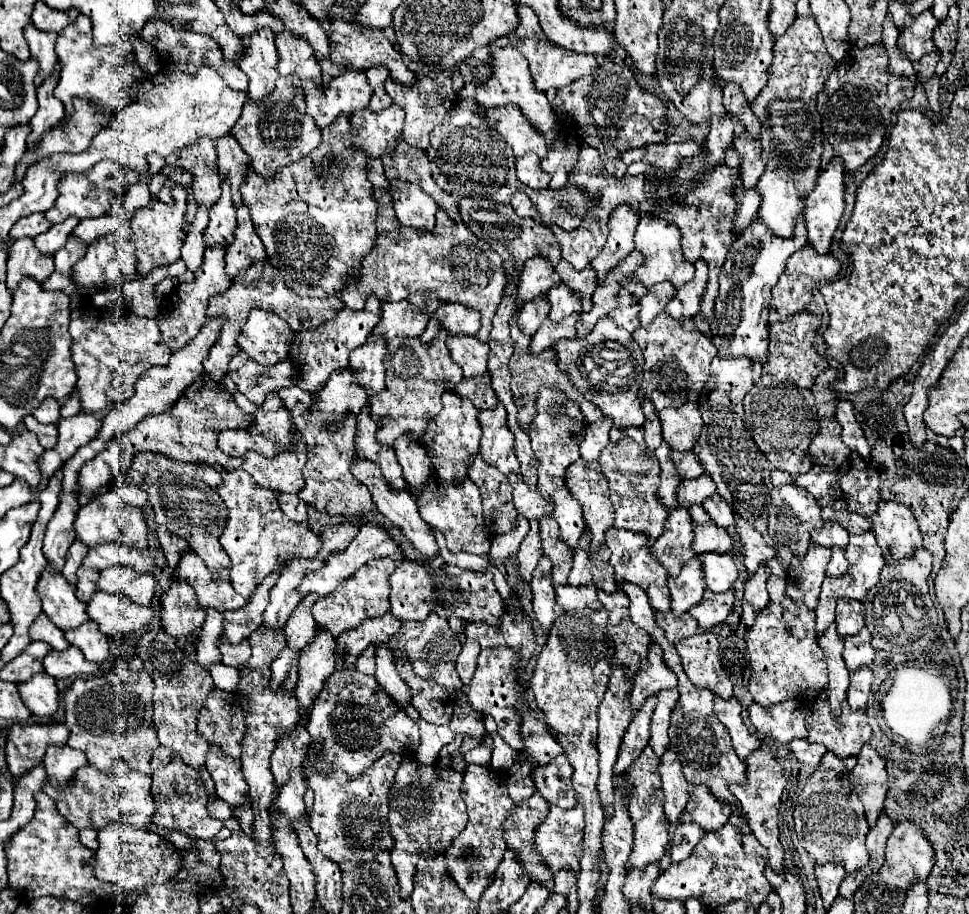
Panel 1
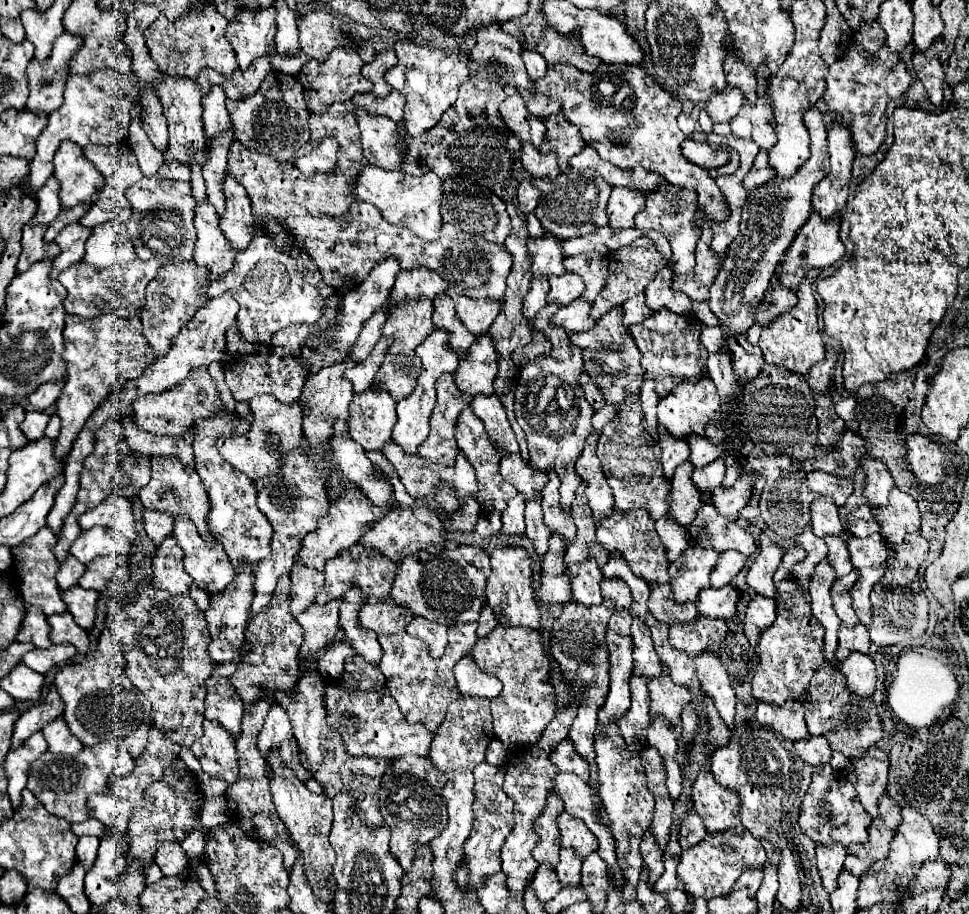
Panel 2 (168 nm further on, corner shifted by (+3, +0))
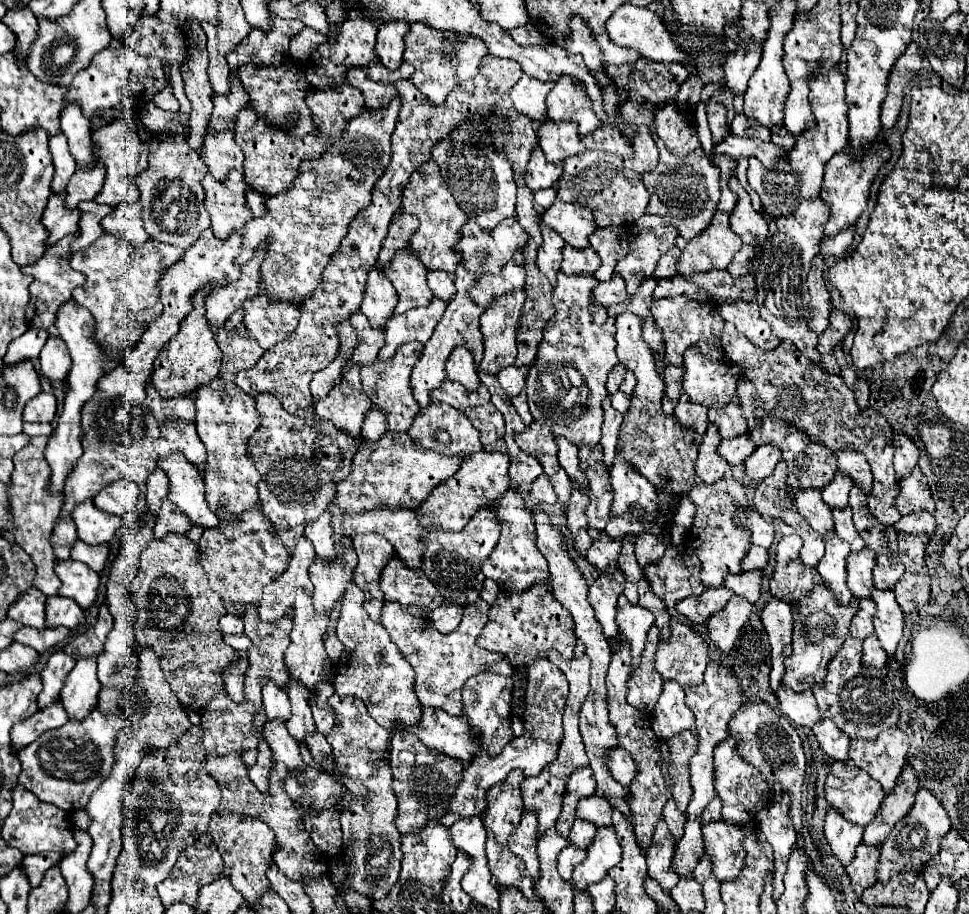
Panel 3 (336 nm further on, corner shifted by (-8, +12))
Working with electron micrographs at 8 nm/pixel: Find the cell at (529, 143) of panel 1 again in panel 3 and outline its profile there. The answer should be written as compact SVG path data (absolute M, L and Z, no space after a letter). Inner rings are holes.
M522 75L520 81L510 89L510 99L520 113L530 117L534 123L542 123L548 111L546 97L552 87L554 83L542 83L538 79Z

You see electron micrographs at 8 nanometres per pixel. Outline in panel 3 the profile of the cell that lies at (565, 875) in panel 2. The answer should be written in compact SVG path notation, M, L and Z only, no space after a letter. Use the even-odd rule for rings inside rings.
M576 819L572 829L570 829L570 835L568 835L568 841L570 845L574 847L580 847L580 849L588 849L592 839L596 835L596 827L592 827L592 823L588 821L582 821L582 819Z

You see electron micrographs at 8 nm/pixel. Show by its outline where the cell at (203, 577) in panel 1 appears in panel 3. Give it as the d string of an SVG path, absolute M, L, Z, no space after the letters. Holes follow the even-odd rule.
M170 455L160 459L160 467L168 471L168 499L190 517L192 525L198 525L202 529L216 529L220 525L218 517L210 511L204 499L204 481L200 473L192 467L192 463L184 455Z

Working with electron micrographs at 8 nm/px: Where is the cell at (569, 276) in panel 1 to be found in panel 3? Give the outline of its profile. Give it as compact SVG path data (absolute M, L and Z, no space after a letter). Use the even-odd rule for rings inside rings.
M606 227L606 229L596 229L588 241L590 247L600 255L602 265L594 273L600 283L608 281L614 273L614 265L628 253L628 233L624 227Z

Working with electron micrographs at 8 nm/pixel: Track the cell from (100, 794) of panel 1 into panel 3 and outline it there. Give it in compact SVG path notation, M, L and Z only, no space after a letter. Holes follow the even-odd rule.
M92 709L92 713L82 723L68 721L58 729L46 731L32 745L18 753L22 763L18 785L38 795L38 799L52 803L68 813L84 809L92 791L96 791L102 779L108 777L108 771L112 771L116 737L124 727L126 717L106 715Z

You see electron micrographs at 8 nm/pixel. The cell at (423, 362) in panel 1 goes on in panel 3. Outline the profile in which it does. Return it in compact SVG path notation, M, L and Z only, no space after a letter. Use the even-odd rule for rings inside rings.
M408 251L394 255L392 263L386 267L386 275L398 293L396 313L406 313L408 309L428 305L434 295L426 285L426 267Z

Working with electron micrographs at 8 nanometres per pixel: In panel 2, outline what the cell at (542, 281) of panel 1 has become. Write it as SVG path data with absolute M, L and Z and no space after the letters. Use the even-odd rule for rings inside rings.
M543 233L543 237L529 237L527 241L527 249L533 257L533 275L563 275L567 273L563 267L563 247L561 247L561 239L551 235L551 233Z

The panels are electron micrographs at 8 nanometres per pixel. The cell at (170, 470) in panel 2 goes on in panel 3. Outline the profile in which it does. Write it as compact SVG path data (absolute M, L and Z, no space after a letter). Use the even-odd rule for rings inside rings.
M166 423L160 427L162 435L154 443L154 449L160 457L166 457L170 453L180 453L184 455L196 469L200 469L204 477L204 467L206 467L206 447L200 441L196 427L186 425L186 423Z

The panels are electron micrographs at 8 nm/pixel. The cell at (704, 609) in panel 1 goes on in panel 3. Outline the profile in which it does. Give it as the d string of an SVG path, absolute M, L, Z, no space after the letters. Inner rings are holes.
M744 571L740 575L728 575L728 579L724 579L724 587L732 589L736 595L748 599L750 603L756 603L762 587L760 577L762 577L762 571Z

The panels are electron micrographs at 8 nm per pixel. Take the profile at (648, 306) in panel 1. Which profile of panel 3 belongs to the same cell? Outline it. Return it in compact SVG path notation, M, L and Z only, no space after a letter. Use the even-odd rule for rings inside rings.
M672 247L672 249L668 251L668 255L662 255L660 261L658 261L658 265L656 265L654 277L664 277L664 279L674 277L674 275L678 273L678 271L676 271L676 261L680 259L680 255L682 255L682 251L676 249L676 247Z

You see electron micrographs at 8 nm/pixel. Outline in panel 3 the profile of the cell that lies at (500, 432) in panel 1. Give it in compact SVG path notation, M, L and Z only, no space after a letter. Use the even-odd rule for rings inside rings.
M506 367L502 369L496 379L500 383L500 387L504 389L504 393L508 395L508 399L512 399L514 395L518 395L524 389L526 383L526 375L528 375L528 367Z

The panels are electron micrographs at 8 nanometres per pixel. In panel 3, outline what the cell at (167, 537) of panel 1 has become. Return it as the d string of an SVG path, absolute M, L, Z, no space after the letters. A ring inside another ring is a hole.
M158 469L146 481L146 503L148 503L148 509L154 517L158 517L160 503L166 497L168 497L168 477L164 475L162 469Z

